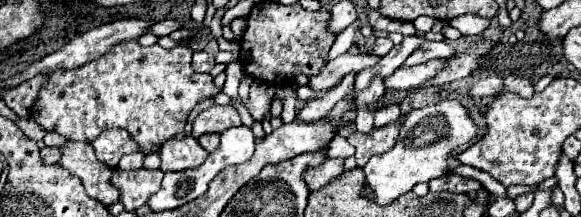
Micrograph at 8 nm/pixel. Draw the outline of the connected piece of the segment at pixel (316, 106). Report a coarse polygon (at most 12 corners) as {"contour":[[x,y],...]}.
{"contour":[[345,75],[339,85],[311,99],[297,121],[319,121],[339,99],[351,91],[355,75]]}

